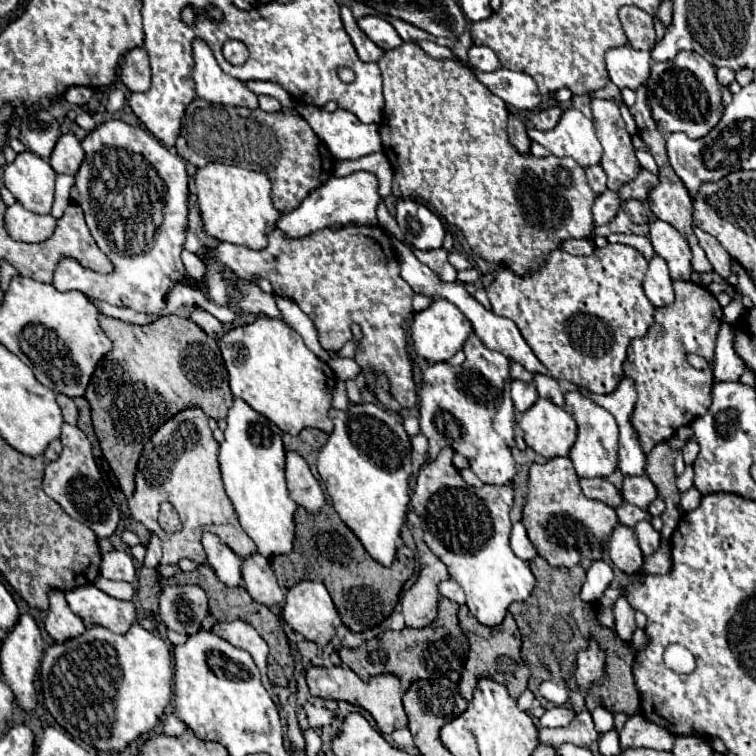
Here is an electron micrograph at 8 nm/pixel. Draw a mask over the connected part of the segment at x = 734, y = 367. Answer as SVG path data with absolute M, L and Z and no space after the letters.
M722 322L721 325L727 326L721 326L716 336L713 375L715 375L715 381L739 381L745 367L733 349L731 324Z

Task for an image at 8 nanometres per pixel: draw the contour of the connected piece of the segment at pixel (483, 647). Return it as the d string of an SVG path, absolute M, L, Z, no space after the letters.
M461 605L459 609L459 625L463 629L463 633L469 639L469 657L465 663L465 671L461 675L461 683L459 683L459 691L463 695L463 699L471 701L473 689L477 685L479 679L489 677L497 683L503 683L509 689L511 697L519 697L525 689L527 689L527 679L529 679L529 669L521 659L521 633L515 625L515 619L511 613L507 613L507 617L503 619L501 625L497 627L487 627L481 625L467 609L467 605Z

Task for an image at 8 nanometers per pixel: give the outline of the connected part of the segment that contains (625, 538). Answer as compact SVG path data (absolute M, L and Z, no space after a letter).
M619 523L609 537L609 557L627 575L639 573L643 565L643 553L639 549L633 527Z

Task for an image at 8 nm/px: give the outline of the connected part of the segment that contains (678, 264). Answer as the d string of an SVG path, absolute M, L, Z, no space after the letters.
M665 221L651 223L651 243L659 257L669 265L669 273L673 281L691 280L691 249L685 237Z

